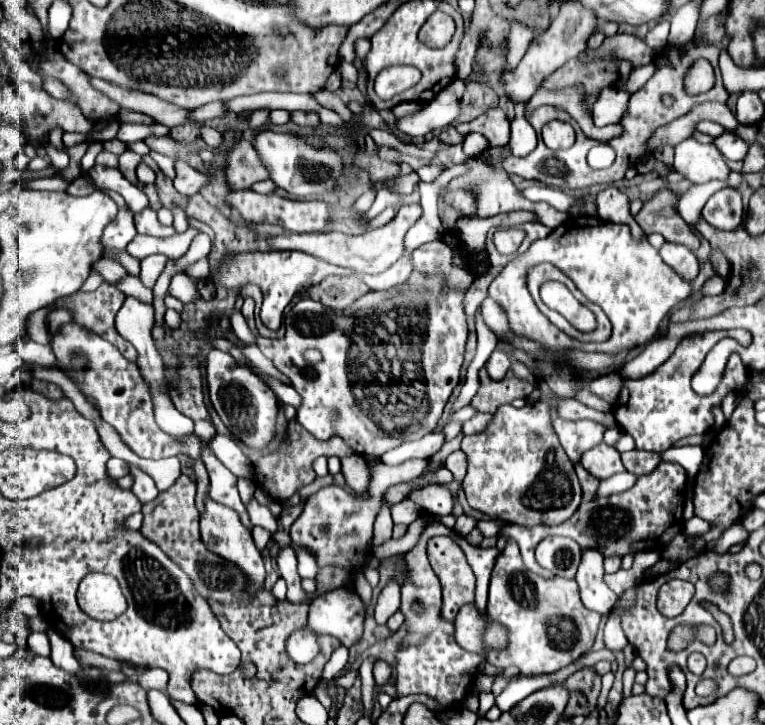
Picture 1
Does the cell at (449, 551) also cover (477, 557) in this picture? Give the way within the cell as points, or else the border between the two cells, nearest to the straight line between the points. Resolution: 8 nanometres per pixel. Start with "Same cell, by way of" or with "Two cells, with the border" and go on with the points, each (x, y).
Two cells, with the border (453, 535), (456, 544), (461, 546), (461, 549), (467, 556), (468, 564), (472, 567), (476, 577), (475, 603)

